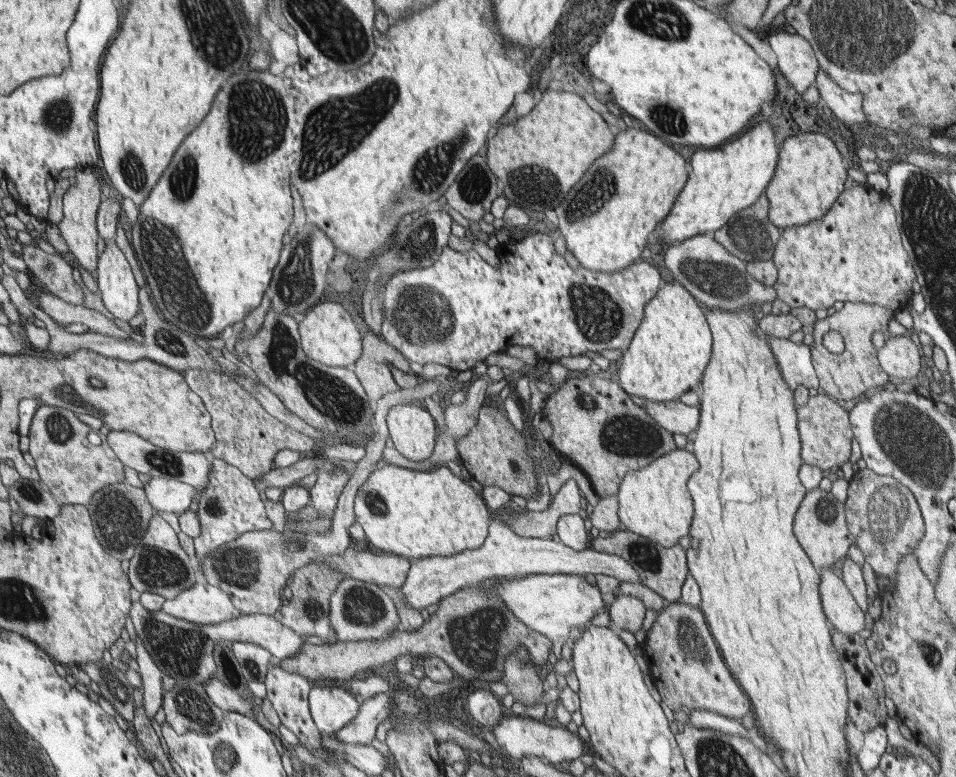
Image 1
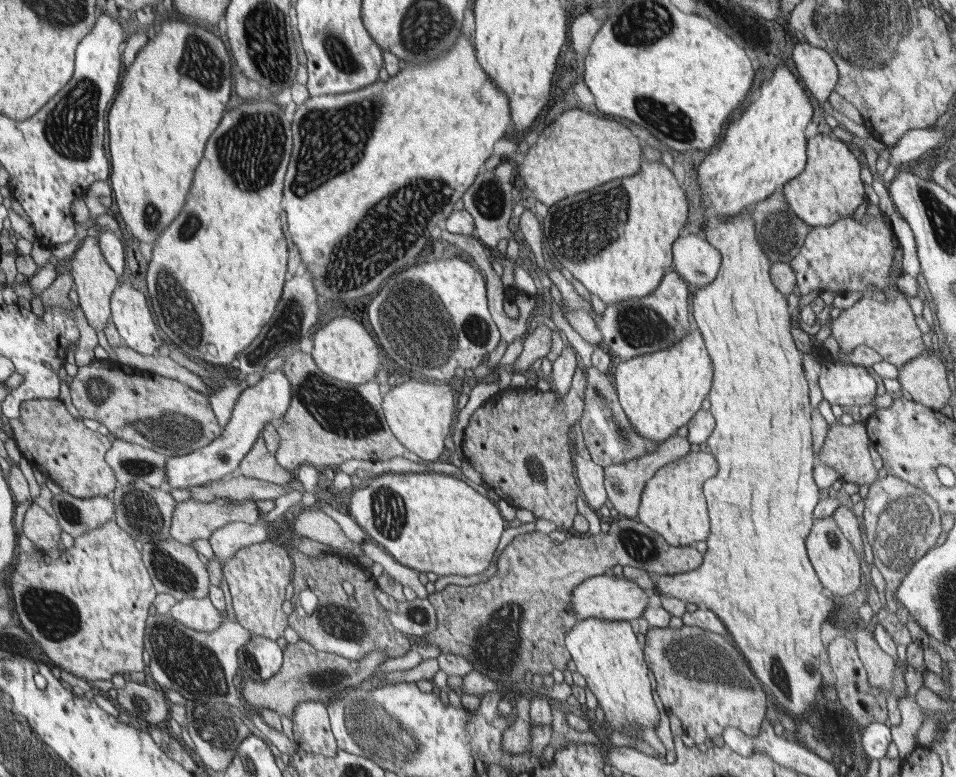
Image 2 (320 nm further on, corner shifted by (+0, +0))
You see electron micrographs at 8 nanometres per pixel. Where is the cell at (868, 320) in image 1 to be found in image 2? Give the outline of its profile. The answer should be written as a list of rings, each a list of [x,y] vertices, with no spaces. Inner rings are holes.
[[[888,289],[886,294],[884,302],[863,296],[852,307],[844,309],[833,320],[831,335],[845,353],[862,345],[869,346],[883,357],[884,363],[900,367],[928,350],[922,341],[922,333],[916,325],[916,315],[909,300],[900,291]]]

